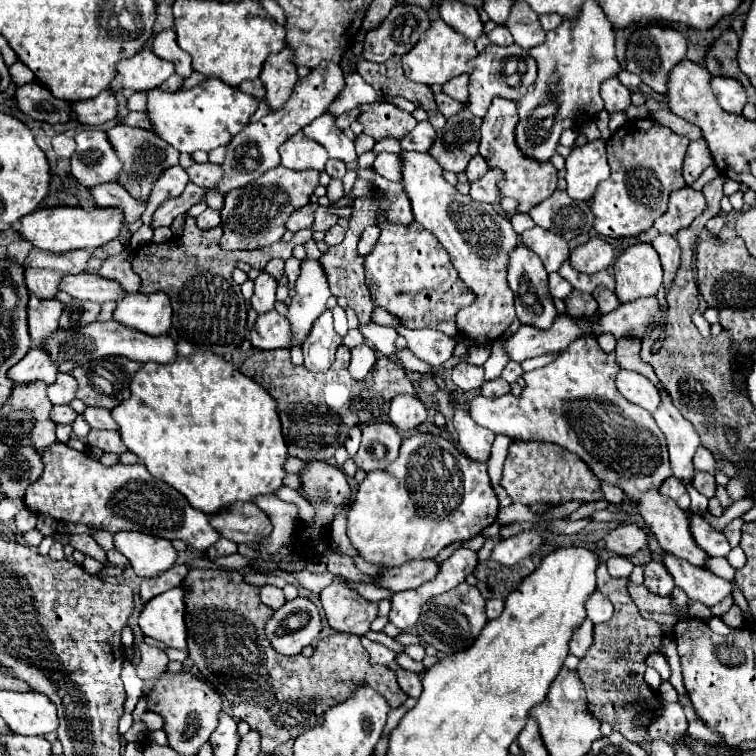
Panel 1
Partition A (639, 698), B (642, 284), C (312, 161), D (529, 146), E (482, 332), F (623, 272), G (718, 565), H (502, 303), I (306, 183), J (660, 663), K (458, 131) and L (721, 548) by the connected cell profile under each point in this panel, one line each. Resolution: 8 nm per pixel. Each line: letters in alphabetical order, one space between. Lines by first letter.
A
B F
C
D
E H
G
I
J
K
L

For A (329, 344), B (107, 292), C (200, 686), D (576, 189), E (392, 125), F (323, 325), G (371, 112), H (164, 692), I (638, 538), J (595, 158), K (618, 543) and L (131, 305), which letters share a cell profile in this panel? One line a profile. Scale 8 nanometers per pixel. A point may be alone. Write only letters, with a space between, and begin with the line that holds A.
A F
B
C H
D J
E G
I K
L

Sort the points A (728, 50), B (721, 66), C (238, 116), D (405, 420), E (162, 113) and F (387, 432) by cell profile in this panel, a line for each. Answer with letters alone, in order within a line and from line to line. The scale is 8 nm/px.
A B
C E
D
F

